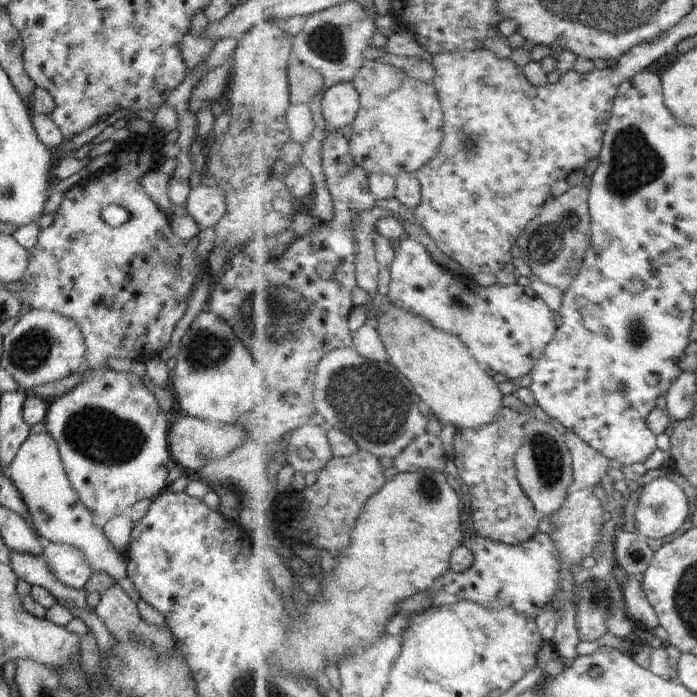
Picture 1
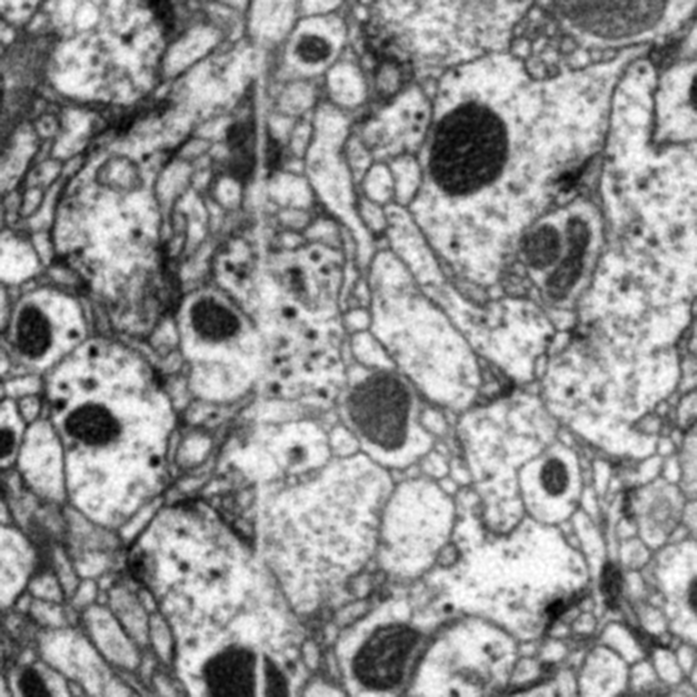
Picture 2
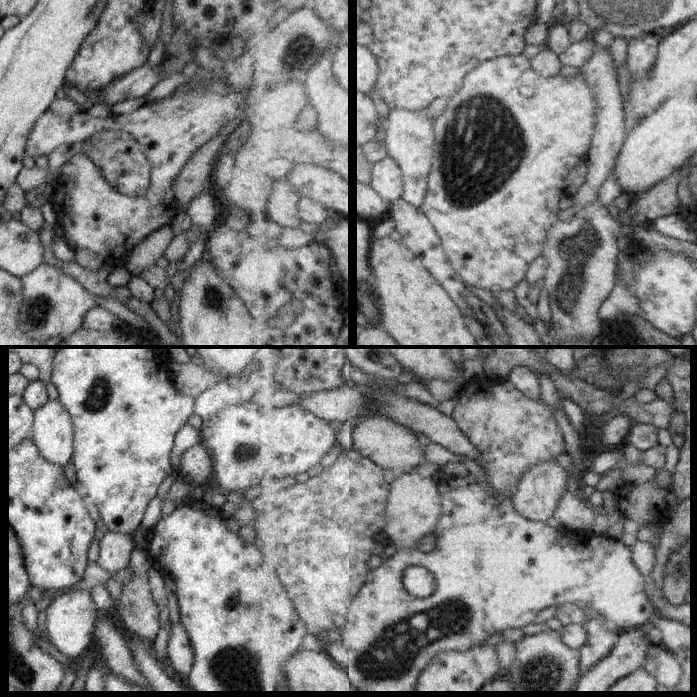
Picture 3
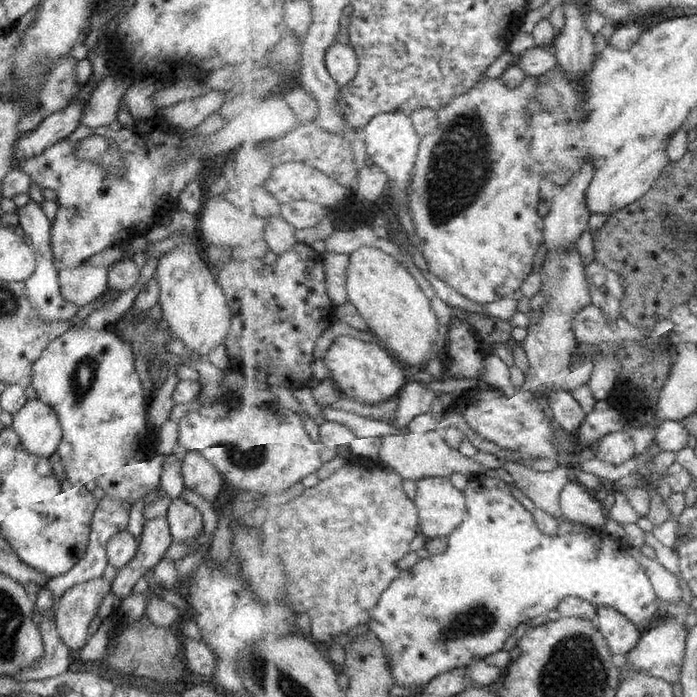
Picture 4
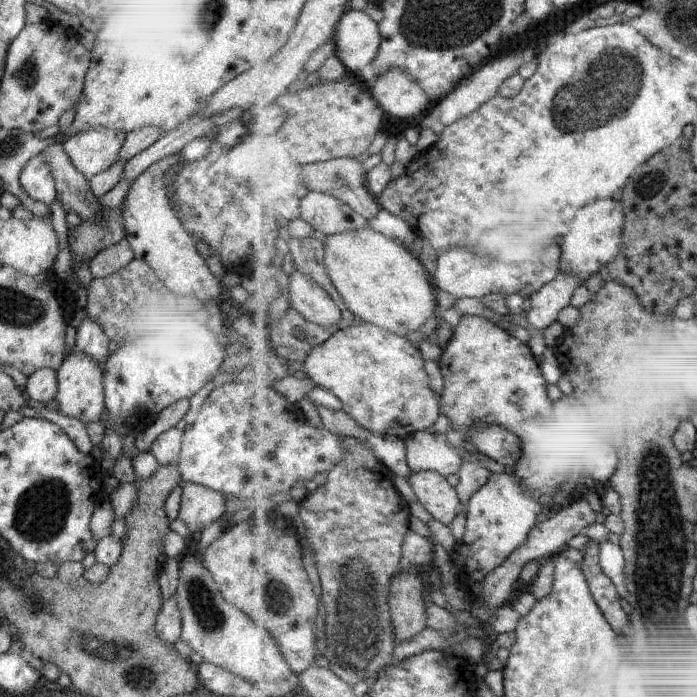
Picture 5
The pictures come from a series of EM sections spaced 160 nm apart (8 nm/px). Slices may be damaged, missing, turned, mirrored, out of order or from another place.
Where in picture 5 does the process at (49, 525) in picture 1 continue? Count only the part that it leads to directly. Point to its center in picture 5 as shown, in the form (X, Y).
(79, 380)

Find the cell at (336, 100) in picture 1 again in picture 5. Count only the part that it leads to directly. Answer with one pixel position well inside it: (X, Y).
(359, 37)

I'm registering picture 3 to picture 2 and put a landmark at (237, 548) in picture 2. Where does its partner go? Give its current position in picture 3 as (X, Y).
(245, 542)

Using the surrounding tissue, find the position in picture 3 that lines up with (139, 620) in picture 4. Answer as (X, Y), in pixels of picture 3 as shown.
(136, 617)

